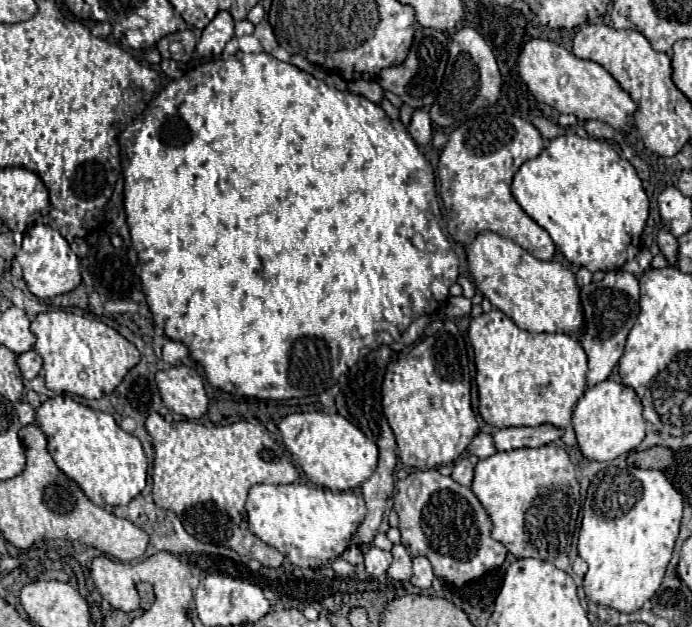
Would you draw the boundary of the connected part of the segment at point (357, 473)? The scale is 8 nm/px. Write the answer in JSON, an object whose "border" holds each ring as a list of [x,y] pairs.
{"border":[[[292,413],[278,425],[286,449],[302,467],[306,477],[332,491],[348,491],[362,485],[376,469],[378,447],[356,425],[342,415],[326,413]]]}

